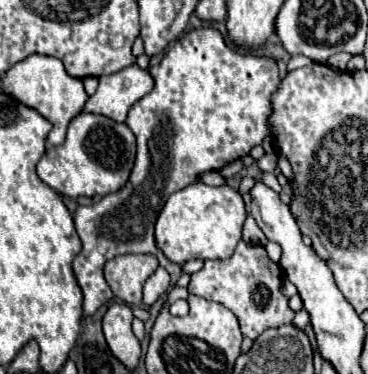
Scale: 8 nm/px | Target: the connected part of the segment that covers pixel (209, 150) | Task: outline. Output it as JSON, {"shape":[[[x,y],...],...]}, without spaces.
{"shape":[[[201,26],[189,30],[179,38],[157,66],[149,68],[155,78],[155,88],[133,104],[125,124],[137,138],[137,158],[131,170],[129,182],[115,194],[103,196],[93,206],[79,206],[73,214],[77,234],[83,242],[83,250],[73,260],[75,278],[83,290],[83,316],[91,316],[99,306],[113,300],[113,292],[105,288],[103,266],[109,258],[119,254],[155,254],[157,246],[153,240],[155,220],[165,200],[199,180],[203,172],[221,170],[229,162],[235,162],[251,152],[253,146],[263,144],[271,136],[269,118],[273,114],[271,96],[279,88],[279,68],[271,56],[239,54],[227,46],[223,34],[213,26]]]}

